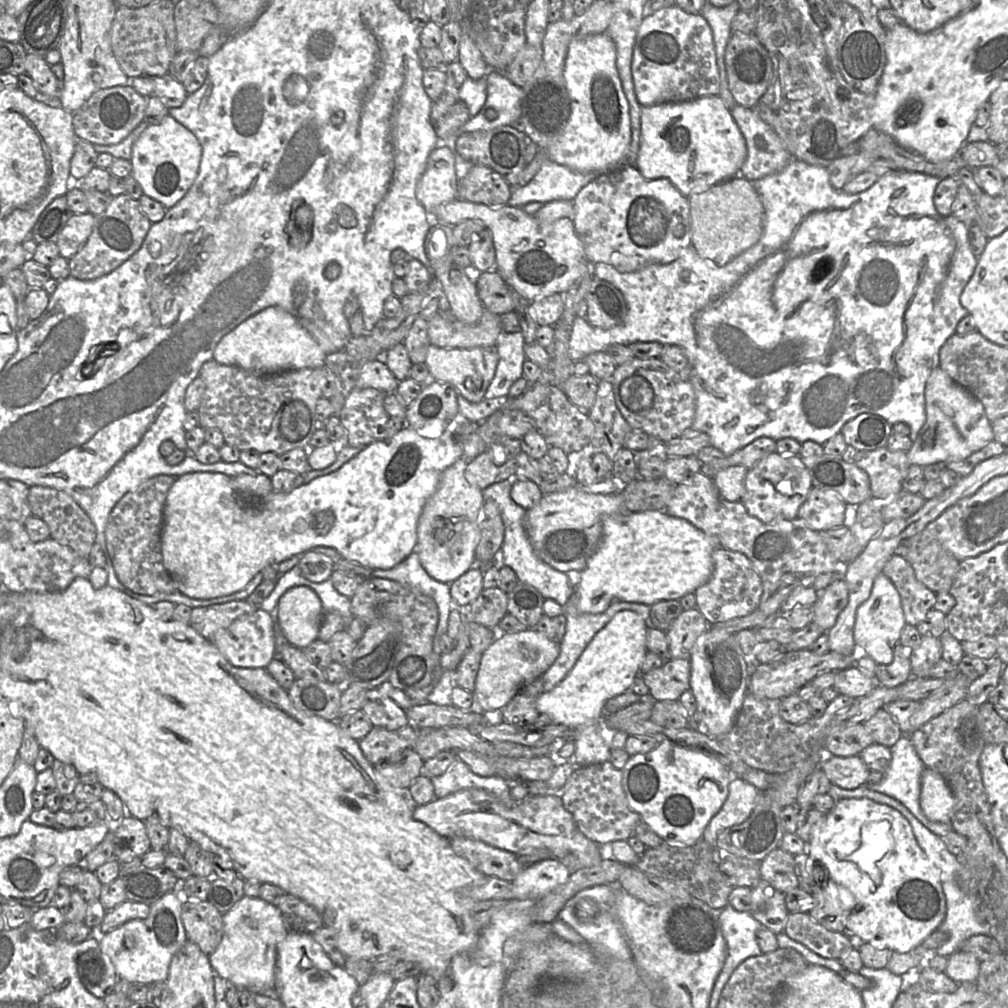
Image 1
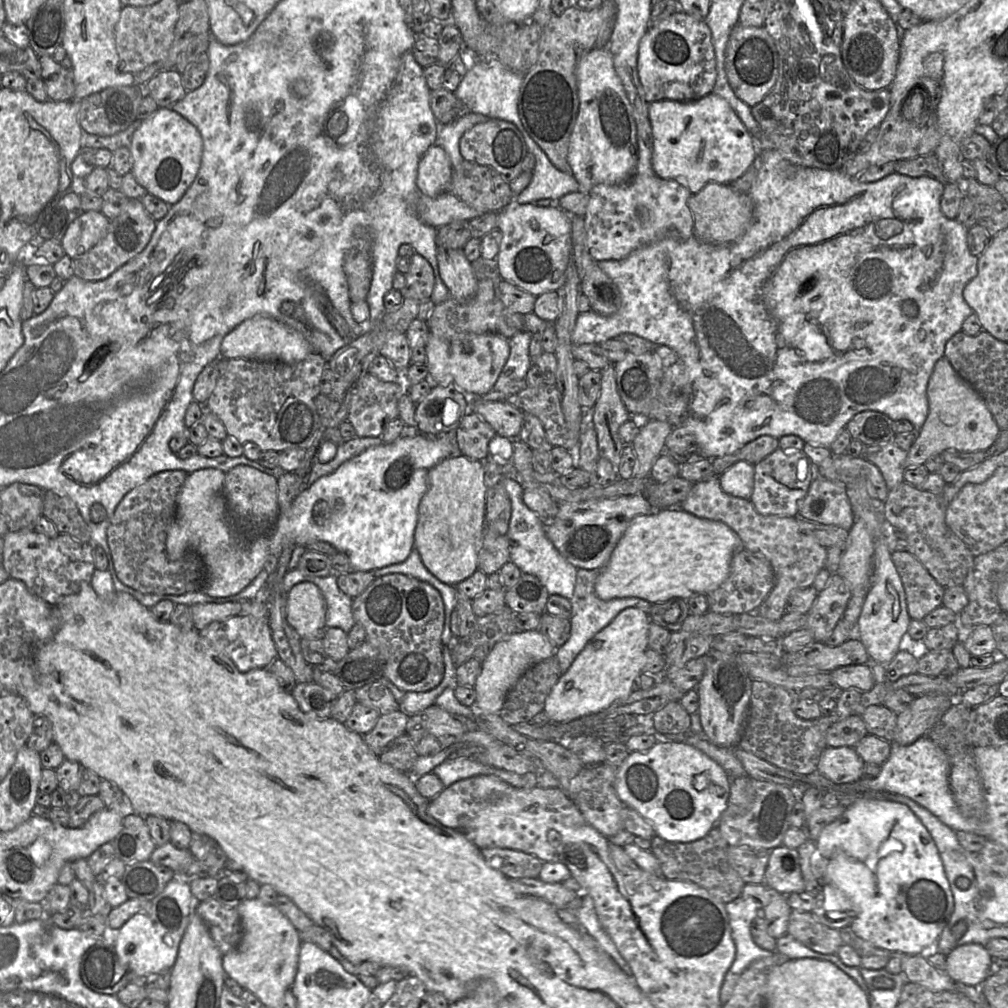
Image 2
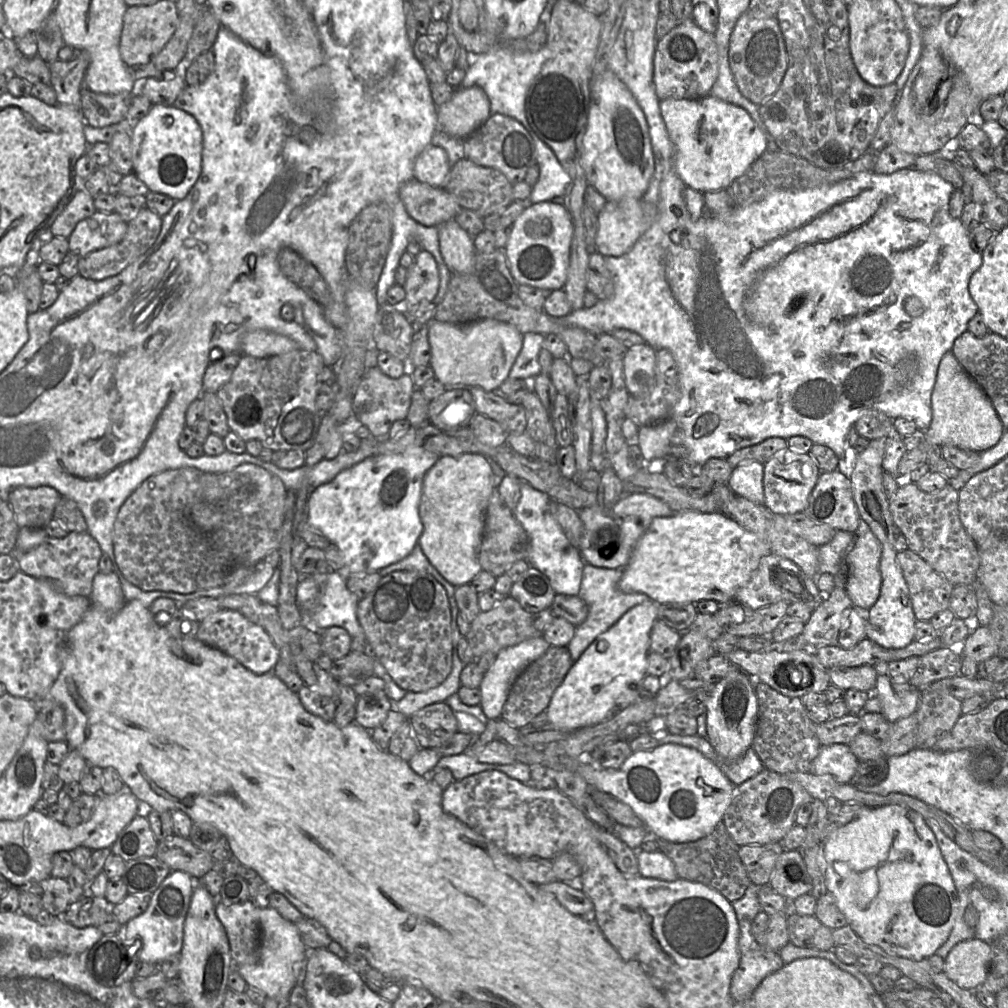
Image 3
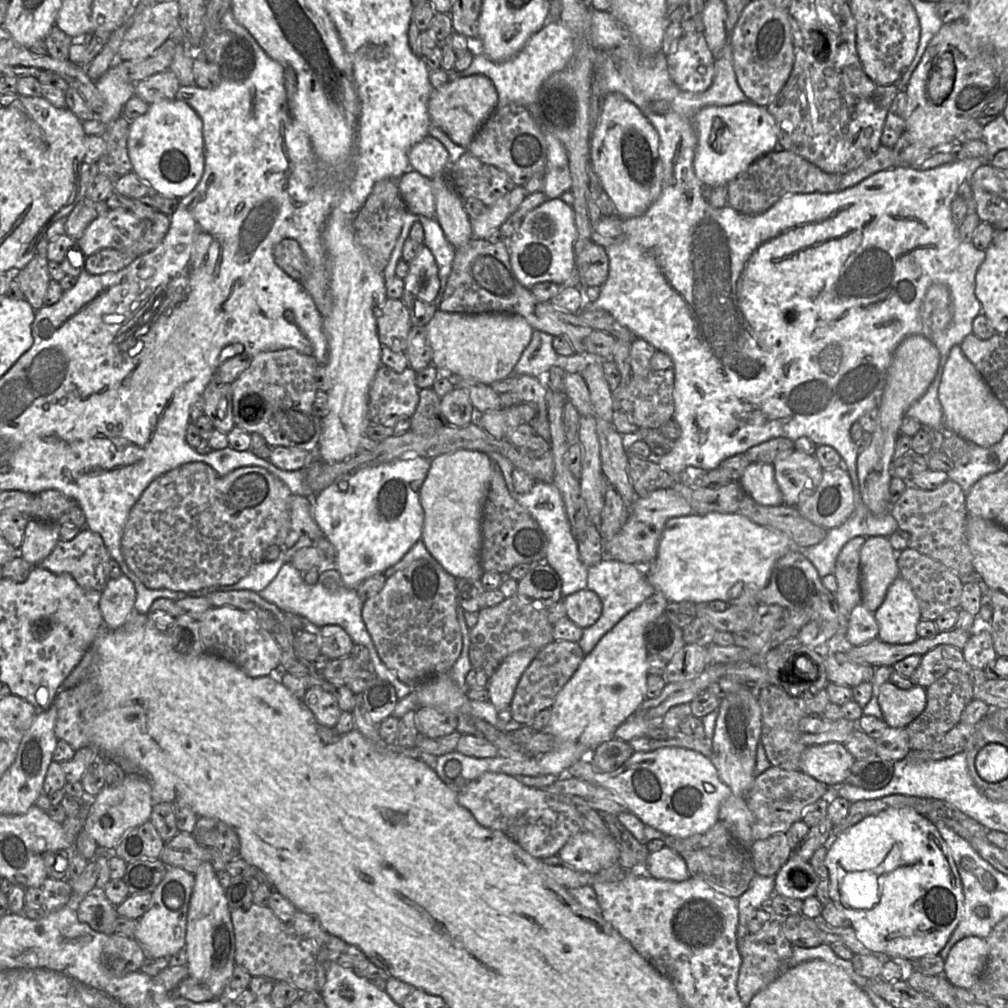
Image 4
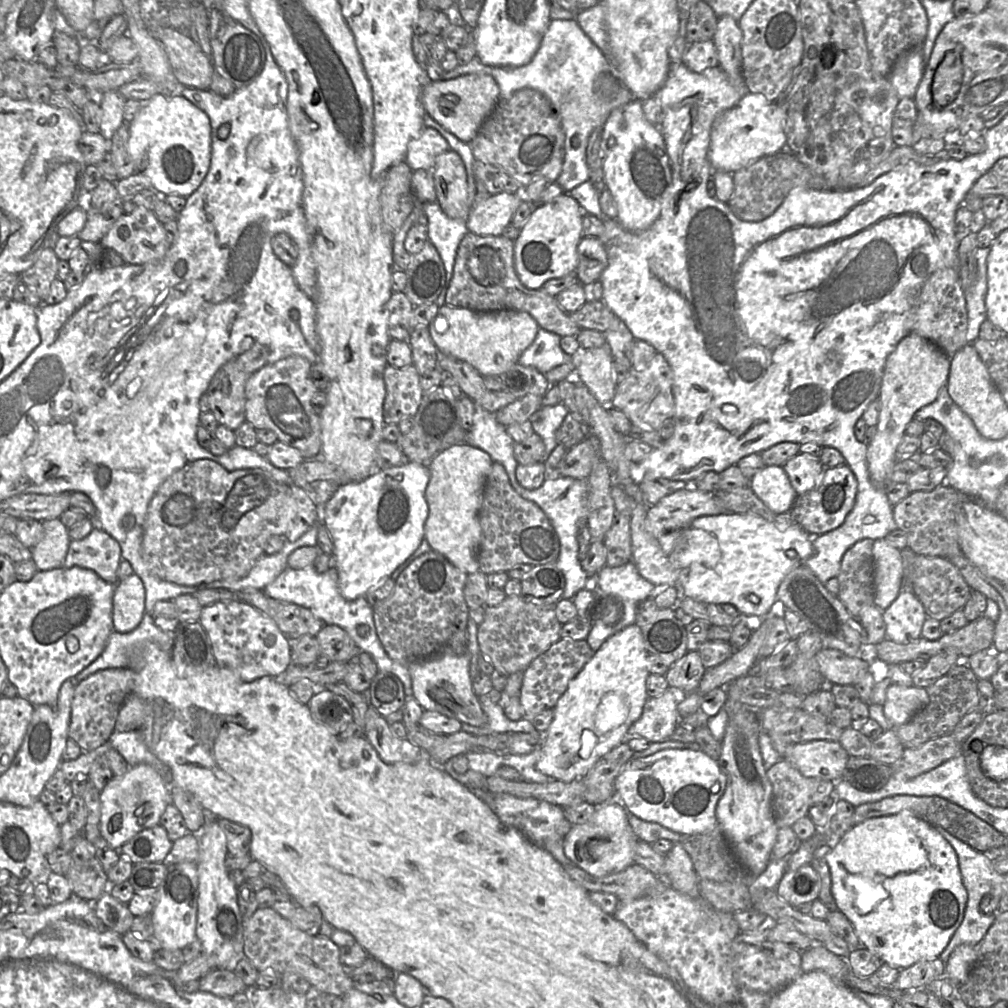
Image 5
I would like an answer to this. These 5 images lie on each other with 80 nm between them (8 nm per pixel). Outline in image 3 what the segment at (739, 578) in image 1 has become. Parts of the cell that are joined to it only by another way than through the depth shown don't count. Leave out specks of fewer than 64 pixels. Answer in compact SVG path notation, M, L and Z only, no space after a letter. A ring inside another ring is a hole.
M769 554L760 559L750 580L737 590L734 600L755 611L779 601L785 601L789 604L804 602L815 608L823 598L824 595L819 591L814 578L807 576L793 561Z

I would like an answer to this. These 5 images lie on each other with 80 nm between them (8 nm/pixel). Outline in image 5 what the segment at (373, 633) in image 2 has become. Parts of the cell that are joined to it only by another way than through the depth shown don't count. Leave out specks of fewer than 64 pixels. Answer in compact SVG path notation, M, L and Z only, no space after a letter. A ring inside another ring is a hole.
M433 550L415 558L400 573L391 595L373 606L377 636L392 660L409 665L432 657L442 649L449 649L455 654L465 653L470 610L464 598L467 576Z

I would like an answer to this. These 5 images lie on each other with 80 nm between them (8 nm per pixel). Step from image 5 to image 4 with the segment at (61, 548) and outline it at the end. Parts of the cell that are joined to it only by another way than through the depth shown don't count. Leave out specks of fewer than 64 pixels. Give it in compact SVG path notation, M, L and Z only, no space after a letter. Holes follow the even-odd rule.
M30 519L19 548L19 555L36 566L50 555L59 540L58 522Z

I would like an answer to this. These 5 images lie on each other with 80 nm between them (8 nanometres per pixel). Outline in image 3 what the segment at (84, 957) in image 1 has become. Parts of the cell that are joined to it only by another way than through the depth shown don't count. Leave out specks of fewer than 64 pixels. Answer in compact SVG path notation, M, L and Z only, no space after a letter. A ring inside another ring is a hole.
M104 935L87 954L86 967L101 985L113 987L131 982L142 963L136 950L129 948L117 935Z

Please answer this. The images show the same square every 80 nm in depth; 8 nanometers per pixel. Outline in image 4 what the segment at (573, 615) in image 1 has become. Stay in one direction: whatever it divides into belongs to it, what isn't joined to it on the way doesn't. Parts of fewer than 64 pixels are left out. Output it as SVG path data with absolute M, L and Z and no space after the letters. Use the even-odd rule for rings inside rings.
M602 560L588 568L587 589L598 595L602 603L602 611L597 621L584 629L581 639L578 641L585 655L594 649L593 645L602 629L605 627L607 627L607 630L612 629L630 611L655 593L655 588L647 580L641 567L615 560Z

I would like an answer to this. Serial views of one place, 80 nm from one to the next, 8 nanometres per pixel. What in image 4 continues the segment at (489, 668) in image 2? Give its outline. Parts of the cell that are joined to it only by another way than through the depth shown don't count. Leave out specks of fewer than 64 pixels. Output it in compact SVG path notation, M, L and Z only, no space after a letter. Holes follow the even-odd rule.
M526 648L512 653L500 663L496 673L489 678L486 687L489 702L498 712L509 708L521 676L539 651Z

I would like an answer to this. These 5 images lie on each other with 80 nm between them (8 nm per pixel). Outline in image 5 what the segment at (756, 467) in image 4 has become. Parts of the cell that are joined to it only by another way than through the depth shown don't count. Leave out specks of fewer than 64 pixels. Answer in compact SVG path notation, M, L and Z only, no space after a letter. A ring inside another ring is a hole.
M768 465L757 470L750 488L773 512L789 512L798 496L782 466Z

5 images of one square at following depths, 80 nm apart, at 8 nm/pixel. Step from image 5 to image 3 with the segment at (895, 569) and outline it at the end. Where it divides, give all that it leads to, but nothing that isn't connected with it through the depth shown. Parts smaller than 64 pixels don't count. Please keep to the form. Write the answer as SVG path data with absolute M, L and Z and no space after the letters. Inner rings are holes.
M861 520L855 540L844 556L846 591L854 607L869 610L878 600L882 576L881 543Z

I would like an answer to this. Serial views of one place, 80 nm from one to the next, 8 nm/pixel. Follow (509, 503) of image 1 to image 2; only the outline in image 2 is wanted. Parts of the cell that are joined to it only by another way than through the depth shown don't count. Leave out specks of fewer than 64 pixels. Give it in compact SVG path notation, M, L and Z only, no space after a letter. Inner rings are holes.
M505 477L503 484L511 501L511 518L506 533L510 542L510 562L523 574L536 576L550 595L560 595L571 599L574 593L578 568L570 564L554 547L545 533L546 522L530 510L523 502L524 487L512 478Z

